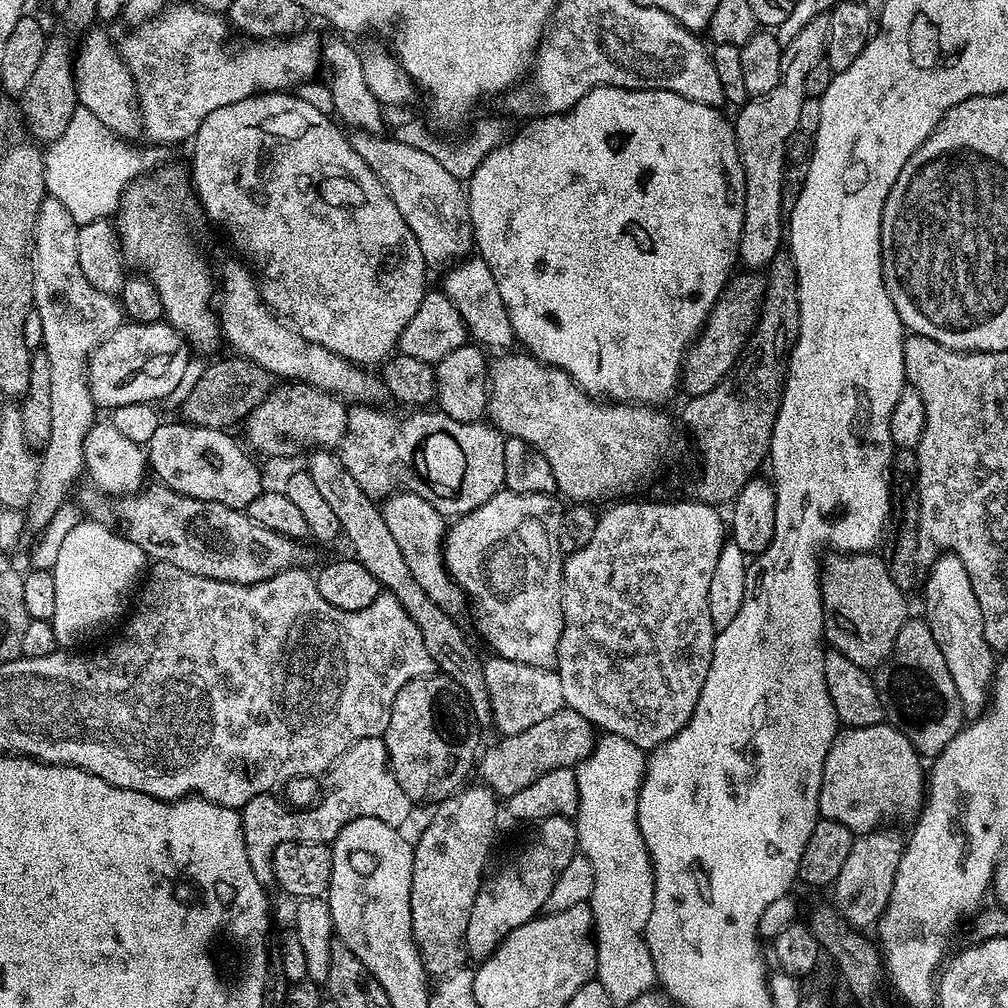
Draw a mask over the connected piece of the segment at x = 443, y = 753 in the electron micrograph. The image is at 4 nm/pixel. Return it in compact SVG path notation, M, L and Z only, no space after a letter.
M433 674L406 682L406 686L402 686L394 698L390 722L382 739L394 778L398 786L402 786L402 794L410 797L413 805L435 806L448 799L467 781L464 779L468 771L471 768L473 771L477 763L478 749L481 747L480 736L476 733L478 728L472 722L464 728L470 716L465 701L456 699L455 695L457 693L445 677Z

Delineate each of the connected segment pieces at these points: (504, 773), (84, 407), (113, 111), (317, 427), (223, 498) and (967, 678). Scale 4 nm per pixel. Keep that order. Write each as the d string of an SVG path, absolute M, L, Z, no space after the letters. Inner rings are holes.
M567 706L560 708L542 718L538 726L530 726L530 730L522 730L513 736L504 736L493 748L483 749L478 760L483 787L492 789L500 798L518 794L518 790L526 790L530 782L542 778L542 774L550 770L575 769L591 754L597 739L597 729L589 720L582 718L582 714Z
M45 198L40 203L36 215L36 231L32 250L32 303L38 318L42 318L42 351L50 362L50 438L44 443L39 457L40 470L36 479L36 489L26 509L26 524L29 529L43 530L59 507L69 499L68 491L76 484L79 476L85 475L84 443L86 434L97 423L98 406L92 401L88 389L88 357L111 332L125 323L126 316L113 297L94 290L82 275L82 266L78 266L78 225L60 202Z
M104 32L83 33L84 41L80 49L75 49L72 77L76 81L76 98L79 107L85 108L98 118L102 127L108 128L115 136L123 138L139 137L140 114L136 106L136 87L132 82L132 76L124 65L119 51L114 47L114 40Z
M288 382L273 387L271 394L243 421L243 428L252 443L251 451L264 456L284 456L295 448L332 450L348 430L348 408L339 396L331 396L309 384Z
M161 422L158 430L154 430L154 438L146 446L146 460L150 465L157 481L166 485L170 490L174 490L183 496L198 498L206 502L222 502L222 506L231 508L247 509L254 498L258 498L262 491L260 485L260 472L256 469L256 464L251 460L253 457L240 449L240 444L234 437L222 428L195 428L193 424L179 422L180 424L168 424Z
M949 552L941 553L933 564L924 588L924 619L942 650L946 666L949 667L950 678L957 687L958 696L962 700L963 712L968 708L978 708L979 715L985 711L989 702L992 682L995 679L996 654L985 638L985 624L982 622L982 608L975 597L970 576L962 560ZM970 692L980 692L978 706L970 706L966 698Z

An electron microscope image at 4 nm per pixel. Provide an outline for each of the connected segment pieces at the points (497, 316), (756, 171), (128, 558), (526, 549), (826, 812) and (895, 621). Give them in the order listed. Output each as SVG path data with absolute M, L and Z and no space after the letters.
M468 258L447 269L443 276L442 291L450 298L450 302L454 302L471 339L477 345L487 346L489 349L490 347L500 348L496 350L511 349L508 347L514 344L516 335L512 329L510 314L502 302L502 294L498 294L498 286L494 283L494 274L490 274L490 266L486 266L486 262L482 259Z
M829 17L814 18L798 38L783 47L786 57L784 69L780 71L780 81L774 90L764 96L749 99L734 116L736 145L740 151L740 161L744 171L744 225L740 239L739 263L748 270L760 270L771 264L775 256L781 255L782 241L786 236L786 209L784 197L784 151L788 139L800 127L802 102L806 99L804 87L810 66L825 59L828 42Z
M91 518L85 519L70 530L59 547L58 560L51 570L55 605L50 623L61 649L75 649L83 645L80 644L83 640L90 639L103 624L119 621L145 575L144 551L123 534L111 532L106 525Z
M501 490L468 515L459 517L444 538L444 564L476 611L480 636L495 655L535 668L555 669L558 642L564 629L560 518L562 504L555 495L518 494Z
M881 722L874 726L866 726L865 728L849 728L845 727L843 731L836 737L836 741L830 746L828 751L828 757L824 763L824 773L822 774L822 786L820 787L820 816L826 820L837 820L842 826L846 826L853 834L859 834L861 832L871 832L883 825L887 816L912 816L915 817L919 813L926 795L926 768L922 765L922 757L917 752L915 746L902 735L902 733L892 727L887 722Z
M853 552L851 554L832 554L823 561L822 571L820 573L820 597L822 598L822 606L824 607L824 639L835 651L841 652L846 658L850 658L850 662L854 662L854 666L875 670L892 655L898 634L902 630L902 626L910 619L908 612L908 604L906 594L898 586L894 586L894 578L890 578L890 570L887 563L883 559L879 560L876 554L872 552Z

